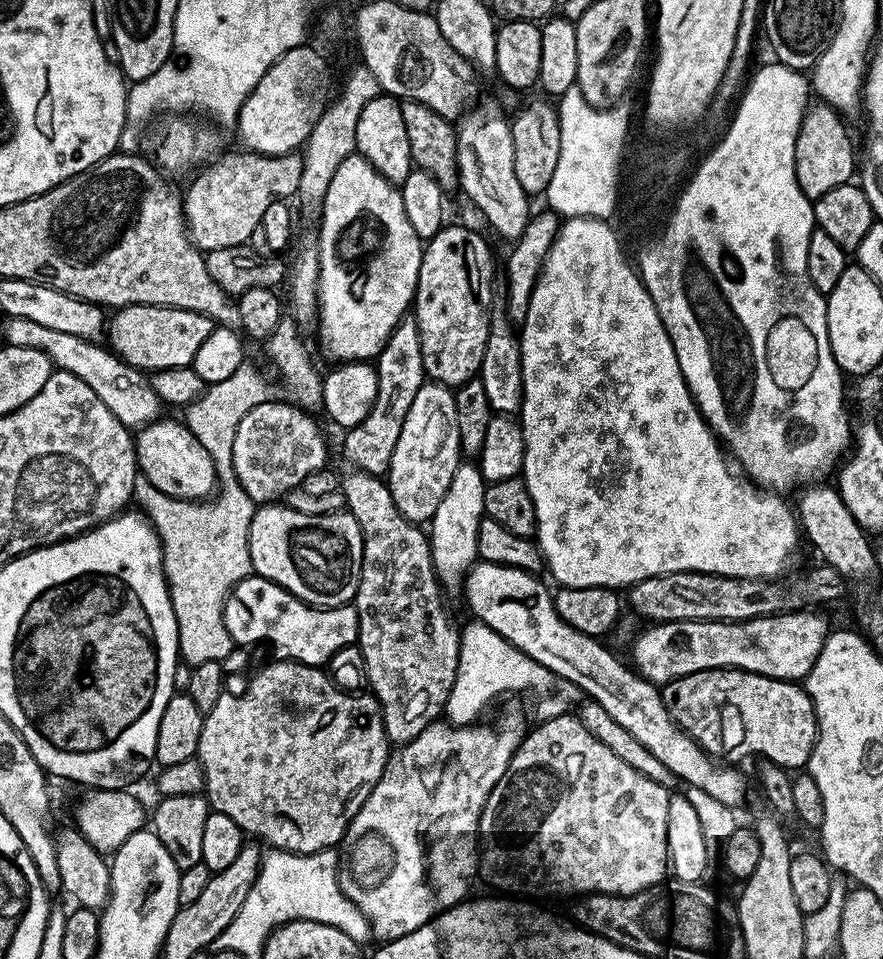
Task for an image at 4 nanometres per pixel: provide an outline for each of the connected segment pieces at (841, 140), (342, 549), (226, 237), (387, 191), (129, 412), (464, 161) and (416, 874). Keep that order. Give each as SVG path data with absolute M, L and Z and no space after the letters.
M820 102L817 105L817 108L815 105L805 112L794 146L794 174L798 178L798 186L802 194L806 194L806 198L813 202L822 198L822 194L834 190L834 186L849 183L858 168L848 128L840 121L843 120L841 113L829 104Z
M287 503L257 507L250 522L252 572L282 586L313 608L337 608L355 601L364 539L347 510L330 514L298 514Z
M239 150L224 156L213 168L208 168L192 180L188 193L183 193L184 222L188 225L188 236L192 243L207 253L210 250L222 250L225 246L248 244L251 236L261 231L263 214L271 203L287 201L288 196L295 197L302 182L303 155L286 152L281 156L264 156L261 152Z
M359 154L348 156L346 162L342 162L342 166L338 166L338 171L335 172L334 178L330 182L330 190L326 190L324 195L324 207L319 210L318 218L320 218L320 240L315 241L315 246L318 250L320 273L316 287L316 307L318 309L318 325L320 324L320 332L324 335L324 352L328 356L333 356L333 361L336 362L371 361L378 357L386 346L390 334L396 329L400 319L409 315L410 305L416 299L416 283L424 257L422 241L418 234L414 234L414 226L410 226L410 222L406 218L406 210L402 206L402 194L399 187L386 178L382 178L382 174L378 174L374 170L374 166L370 166L370 162L366 162L366 158L362 158Z
M9 317L5 323L5 343L9 347L42 350L59 371L82 378L82 382L86 382L86 386L90 386L90 390L94 390L94 394L106 402L106 410L110 410L110 414L114 414L114 418L118 418L118 422L122 422L128 429L139 429L161 415L162 403L152 389L149 377L120 359L111 349L104 349L98 346L99 343L84 340L78 335L51 330L48 326L26 318Z
M492 100L474 108L459 117L458 127L455 129L456 165L460 175L458 188L472 199L474 207L480 208L485 222L502 239L514 242L528 225L530 197L522 190L522 185L514 175L512 125L509 117L504 117L503 110Z
M516 704L510 705L497 718L496 728L487 728L482 723L475 722L466 724L464 727L457 727L449 722L437 722L426 726L426 730L422 730L422 734L418 734L418 738L414 738L410 743L399 745L389 755L388 764L384 767L382 778L378 778L378 782L374 786L374 790L370 790L362 810L358 810L358 814L354 814L354 818L346 830L342 841L342 859L338 864L340 889L342 894L346 894L346 898L350 898L350 902L354 902L354 906L358 906L358 910L362 910L362 914L368 920L371 935L373 937L377 936L377 941L387 942L402 938L406 934L418 930L418 926L426 926L426 922L430 922L435 916L439 916L441 912L446 911L447 908L453 908L456 904L461 903L469 895L468 887L472 884L472 875L477 875L478 872L480 816L484 812L484 807L494 790L494 786L500 781L502 774L506 774L506 766L510 766L510 758L516 752L516 747L519 746L526 735L524 712Z

